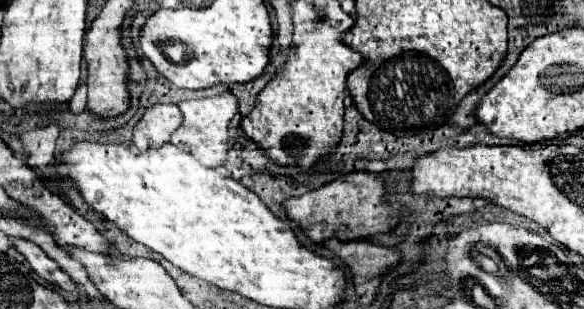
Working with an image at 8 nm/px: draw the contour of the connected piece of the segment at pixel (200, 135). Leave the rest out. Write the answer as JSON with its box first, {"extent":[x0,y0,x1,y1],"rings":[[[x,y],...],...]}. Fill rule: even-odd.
{"extent":[170,92,238,168],"rings":[[[222,92],[222,94],[210,96],[210,98],[182,100],[182,102],[178,102],[178,108],[184,114],[184,122],[170,136],[170,142],[174,146],[180,146],[182,150],[190,152],[198,162],[202,162],[208,168],[224,164],[226,152],[228,152],[228,124],[238,110],[238,102],[236,102],[234,94]]]}

